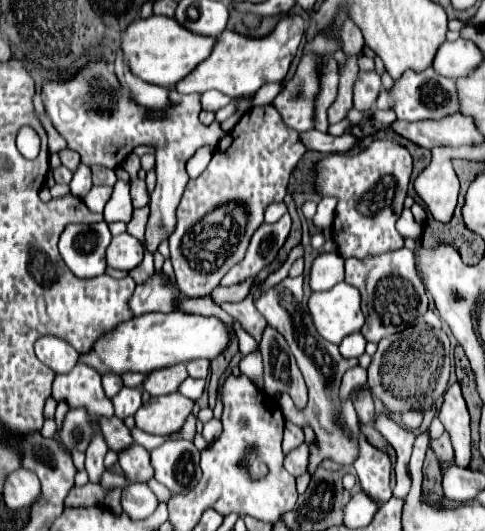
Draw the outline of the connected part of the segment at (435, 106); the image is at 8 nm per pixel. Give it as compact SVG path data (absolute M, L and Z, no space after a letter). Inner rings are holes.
M427 69L423 73L407 71L403 77L393 85L391 93L381 91L377 99L379 109L393 109L397 119L403 121L423 121L423 119L443 119L447 115L459 113L459 97L455 97L455 81L435 73L435 69Z

